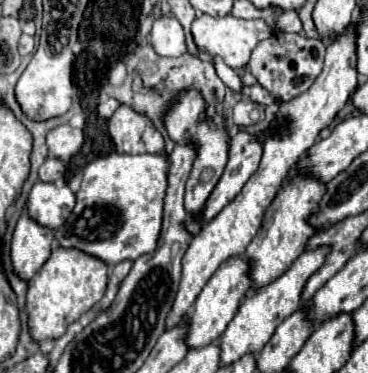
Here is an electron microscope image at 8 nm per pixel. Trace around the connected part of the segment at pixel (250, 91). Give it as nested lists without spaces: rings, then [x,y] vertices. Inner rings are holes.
[[[253,85],[253,87],[243,87],[243,97],[259,103],[259,105],[273,105],[275,97],[271,97],[271,93],[267,93],[267,89],[263,89],[261,85]]]

